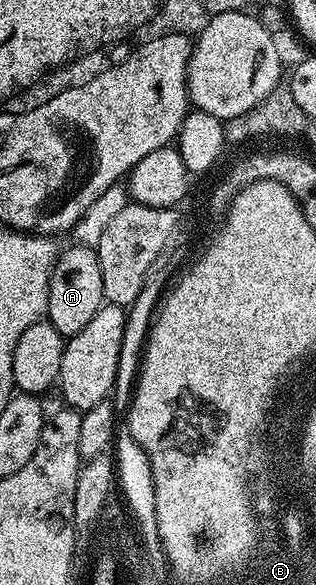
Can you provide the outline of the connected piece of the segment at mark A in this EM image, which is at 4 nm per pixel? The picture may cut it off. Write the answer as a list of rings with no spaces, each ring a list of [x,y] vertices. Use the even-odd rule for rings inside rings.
[[[91,245],[78,246],[67,247],[64,251],[62,248],[58,252],[49,281],[49,301],[45,319],[64,337],[81,333],[81,329],[85,329],[85,325],[93,321],[97,309],[101,309],[105,302],[101,289],[101,261],[98,250]]]

